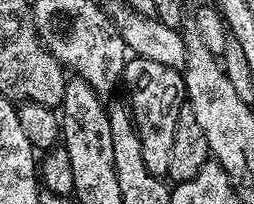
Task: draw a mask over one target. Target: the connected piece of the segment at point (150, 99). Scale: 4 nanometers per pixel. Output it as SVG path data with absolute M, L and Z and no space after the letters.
M135 56L134 58L128 59L126 66L123 68L123 79L122 83L127 84L127 88L131 91L131 116L130 119L135 125L137 134L141 138L141 158L145 158L145 167L149 169L149 174L154 176L166 177L167 171L169 170L169 157L173 155L173 133L177 131L177 114L181 114L181 106L187 99L187 87L183 81L183 73L178 68L170 68L164 66L162 62L153 62L153 58L145 58L144 56Z

